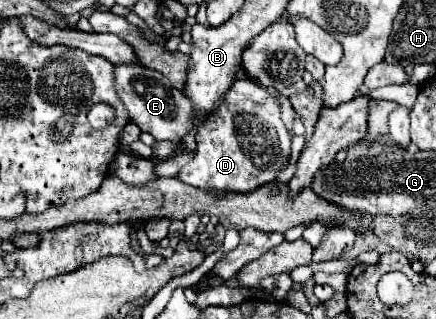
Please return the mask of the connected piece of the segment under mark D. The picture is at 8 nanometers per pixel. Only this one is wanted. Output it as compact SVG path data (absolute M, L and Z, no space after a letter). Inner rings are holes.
M236 79L214 117L196 133L196 157L182 167L178 179L214 195L250 193L272 183L290 161L292 135L280 119L280 103L260 85Z

